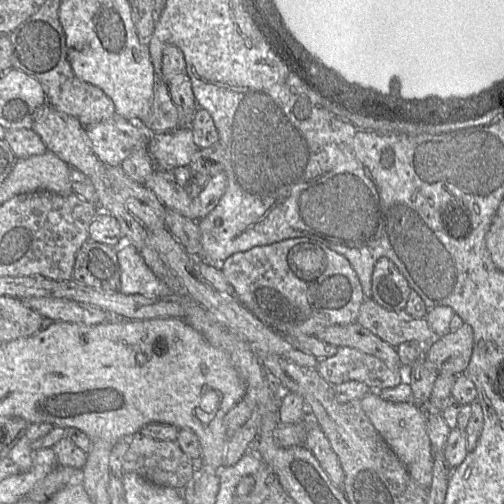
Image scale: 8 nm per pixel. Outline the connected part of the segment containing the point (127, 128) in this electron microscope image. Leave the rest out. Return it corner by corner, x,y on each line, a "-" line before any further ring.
114,114
111,120
85,127
91,147
105,165
121,166
132,149
145,141
150,132
136,120

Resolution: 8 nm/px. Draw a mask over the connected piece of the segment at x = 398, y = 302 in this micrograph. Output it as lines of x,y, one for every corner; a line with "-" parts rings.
386,257
380,258
372,274
372,299
386,310
401,311
410,293
411,287
395,264

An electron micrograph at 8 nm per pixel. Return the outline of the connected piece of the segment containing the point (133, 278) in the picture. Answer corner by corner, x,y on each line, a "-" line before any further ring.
122,240
123,243
117,246
121,282
119,292
146,297
170,295
171,289
153,273
136,247

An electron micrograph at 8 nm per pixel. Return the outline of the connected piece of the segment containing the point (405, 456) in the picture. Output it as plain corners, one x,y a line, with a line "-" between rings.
371,391
361,399
361,406
379,435
402,461
411,478
429,488
432,482
432,449
418,405
389,402
383,400
379,393

